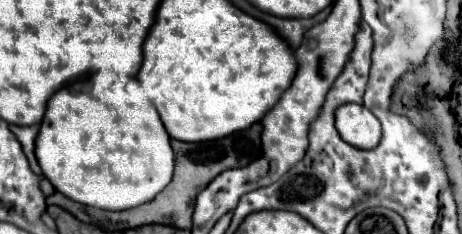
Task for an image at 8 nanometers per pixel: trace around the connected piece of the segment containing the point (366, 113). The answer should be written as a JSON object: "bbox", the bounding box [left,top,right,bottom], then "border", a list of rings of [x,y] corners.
{"bbox":[336,104,382,150],"border":[[[344,104],[336,110],[338,134],[360,150],[372,150],[382,140],[378,118],[362,104]]]}

